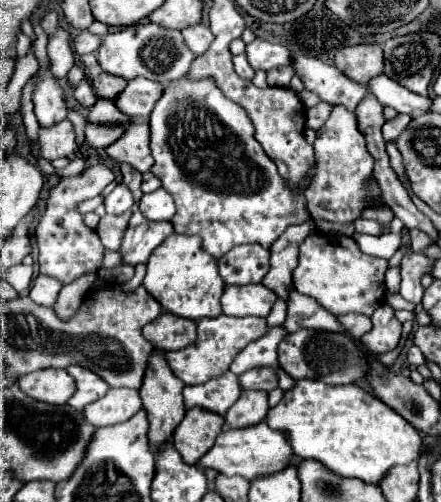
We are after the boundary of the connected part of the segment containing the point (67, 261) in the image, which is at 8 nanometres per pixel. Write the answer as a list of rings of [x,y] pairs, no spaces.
[[[95,164],[85,168],[79,178],[61,178],[49,190],[41,222],[35,228],[35,242],[39,248],[39,274],[47,274],[59,280],[61,284],[69,284],[81,278],[83,274],[97,274],[101,270],[105,246],[101,244],[97,232],[85,226],[83,216],[77,212],[77,206],[83,200],[101,194],[109,182],[113,182],[113,172],[103,164]]]

